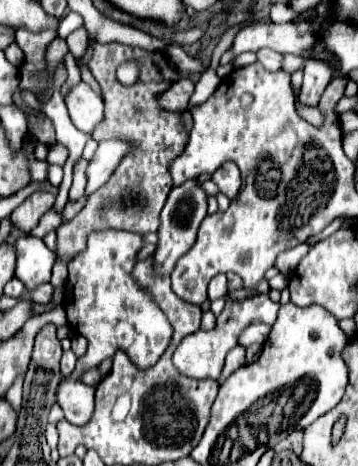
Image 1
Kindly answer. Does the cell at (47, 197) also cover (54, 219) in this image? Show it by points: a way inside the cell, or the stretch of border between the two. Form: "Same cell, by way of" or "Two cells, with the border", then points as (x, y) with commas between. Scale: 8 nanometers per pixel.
Two cells, with the border (30, 233), (39, 224), (40, 218), (42, 218), (42, 216), (44, 216), (44, 214), (46, 214), (48, 210), (51, 210), (54, 207)

